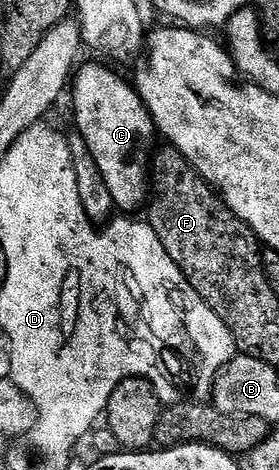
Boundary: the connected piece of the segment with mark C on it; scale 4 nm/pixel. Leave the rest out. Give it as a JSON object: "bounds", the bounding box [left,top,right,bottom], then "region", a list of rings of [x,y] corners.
{"bounds":[69,62,157,212],"region":[[[91,62],[88,66],[80,65],[73,75],[73,85],[69,90],[69,98],[75,105],[74,129],[85,140],[89,152],[93,152],[93,160],[97,160],[97,168],[101,168],[101,176],[105,176],[105,184],[109,184],[109,193],[112,194],[116,211],[139,212],[149,202],[149,167],[153,161],[151,145],[157,139],[155,121],[147,111],[147,106],[141,100],[139,91],[130,81],[127,82],[115,70],[107,66],[98,66]]]}

